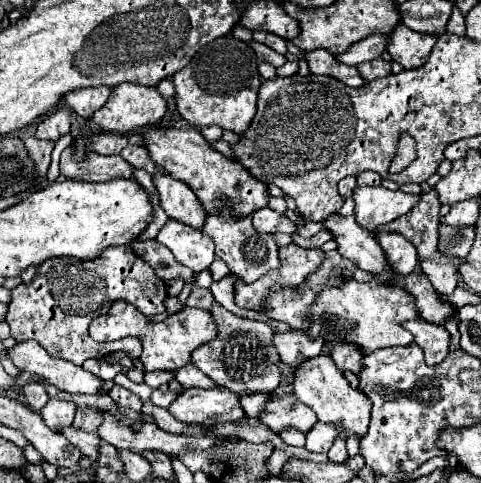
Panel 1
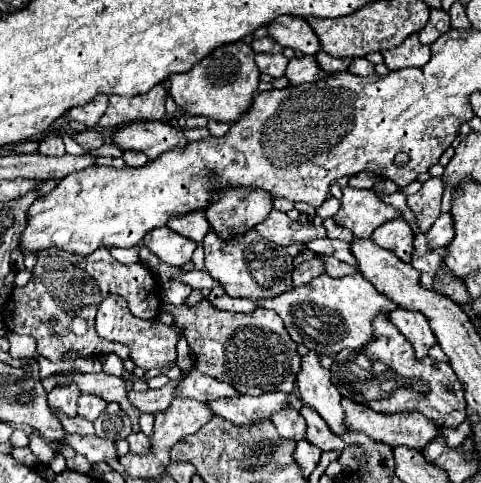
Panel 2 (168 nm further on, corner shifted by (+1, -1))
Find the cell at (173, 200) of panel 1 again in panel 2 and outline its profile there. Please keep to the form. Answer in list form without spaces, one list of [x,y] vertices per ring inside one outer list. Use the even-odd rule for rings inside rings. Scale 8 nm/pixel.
[[[192,211],[184,217],[172,217],[168,221],[168,227],[172,231],[176,231],[182,237],[188,237],[196,243],[200,243],[204,239],[204,235],[210,231],[210,223],[206,221],[206,215],[200,211]]]

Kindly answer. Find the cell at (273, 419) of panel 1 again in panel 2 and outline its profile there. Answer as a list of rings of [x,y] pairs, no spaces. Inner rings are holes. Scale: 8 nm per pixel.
[[[264,393],[258,397],[232,397],[232,399],[216,399],[206,403],[212,409],[212,415],[228,419],[236,425],[252,425],[254,421],[270,419],[272,413],[282,409],[300,409],[302,401],[294,393]]]

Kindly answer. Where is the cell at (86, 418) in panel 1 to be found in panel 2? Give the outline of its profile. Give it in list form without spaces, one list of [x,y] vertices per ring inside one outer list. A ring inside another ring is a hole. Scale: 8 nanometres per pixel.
[[[84,393],[78,401],[78,413],[82,417],[86,417],[88,421],[96,421],[96,417],[106,409],[106,401],[100,401],[100,397],[92,397],[88,393]]]

